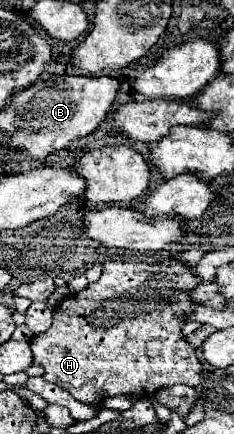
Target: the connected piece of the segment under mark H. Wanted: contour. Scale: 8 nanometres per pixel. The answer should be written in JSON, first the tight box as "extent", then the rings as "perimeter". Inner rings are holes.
{"extent":[30,260,202,404],"perimeter":[[[110,260],[103,263],[102,278],[94,284],[88,284],[86,290],[82,290],[80,294],[76,296],[68,296],[60,302],[58,310],[54,312],[54,320],[52,320],[52,326],[42,332],[42,334],[36,334],[30,344],[32,344],[32,354],[34,354],[34,362],[40,364],[46,372],[44,372],[44,378],[48,382],[54,382],[58,386],[62,386],[64,390],[68,390],[76,400],[80,402],[86,402],[86,404],[102,404],[108,396],[118,396],[118,394],[126,394],[126,396],[132,396],[132,398],[150,398],[154,392],[158,392],[160,388],[166,388],[166,386],[174,386],[174,384],[188,384],[188,386],[198,386],[200,384],[200,370],[202,370],[202,364],[198,362],[196,354],[194,354],[194,348],[186,342],[186,338],[182,336],[180,328],[182,328],[182,316],[184,312],[192,310],[192,304],[194,300],[190,300],[188,292],[192,288],[196,288],[200,282],[194,274],[194,270],[178,260],[170,260],[170,262],[122,262],[118,260]]]}

